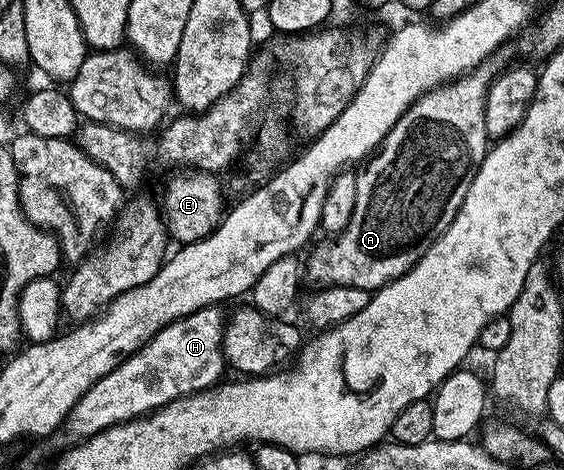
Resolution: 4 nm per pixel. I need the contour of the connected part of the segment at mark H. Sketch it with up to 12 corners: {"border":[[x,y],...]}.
{"border":[[179,318],[99,378],[62,433],[79,444],[217,385],[226,318]]}

